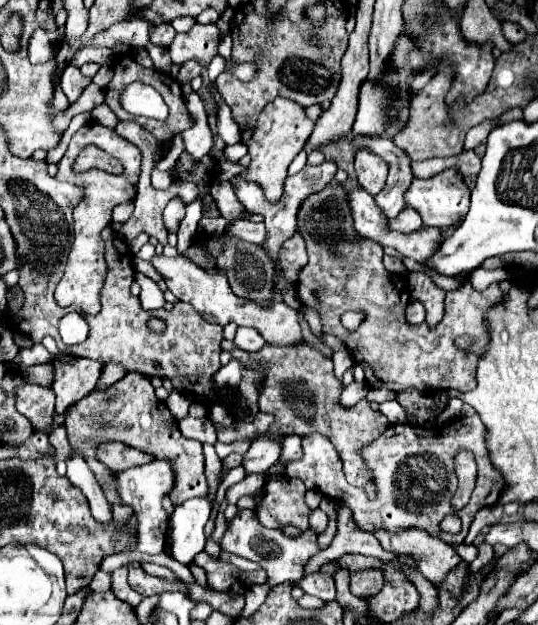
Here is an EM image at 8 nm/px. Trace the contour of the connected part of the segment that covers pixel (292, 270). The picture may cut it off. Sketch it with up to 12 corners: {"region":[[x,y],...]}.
{"region":[[297,230],[279,251],[285,278],[296,284],[307,262],[306,246]]}

